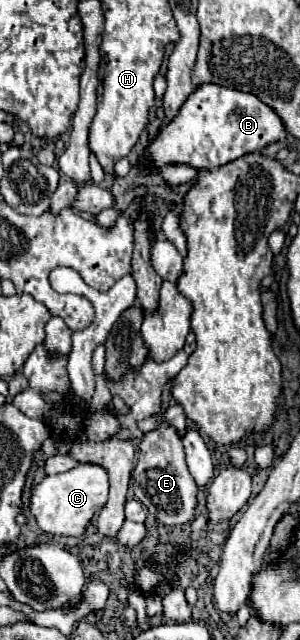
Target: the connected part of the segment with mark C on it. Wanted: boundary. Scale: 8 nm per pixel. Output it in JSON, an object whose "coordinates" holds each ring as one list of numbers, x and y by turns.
{"coordinates":[[84,464,64,474,46,476,40,484,36,484,30,496,30,514,42,532,78,538,84,536,96,510,100,510,106,504,106,498,108,498,106,470,96,464]]}

